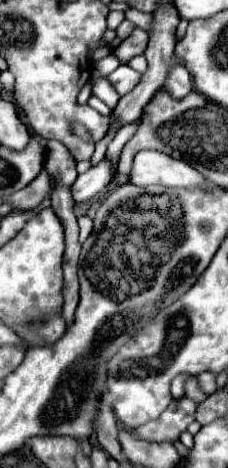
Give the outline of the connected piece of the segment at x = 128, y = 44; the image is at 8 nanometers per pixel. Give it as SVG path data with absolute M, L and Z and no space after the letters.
M135 27L133 33L131 33L131 35L129 35L129 37L127 37L127 39L113 51L113 53L121 59L121 63L129 63L131 57L141 55L141 53L147 49L147 43L149 43L149 35L147 35L147 31Z

